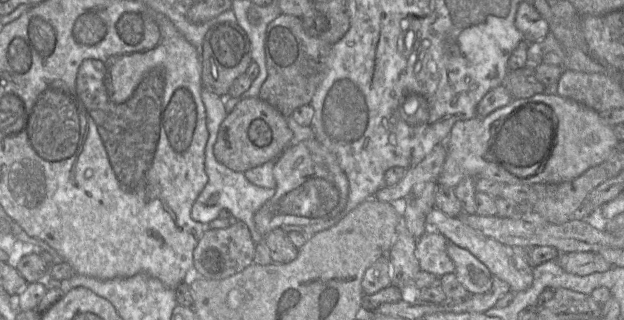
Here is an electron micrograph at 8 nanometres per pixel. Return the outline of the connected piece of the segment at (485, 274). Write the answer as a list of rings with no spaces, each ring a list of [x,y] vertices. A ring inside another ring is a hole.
[[[448,242],[447,254],[455,266],[455,275],[470,294],[481,294],[491,287],[492,274],[469,251]]]

